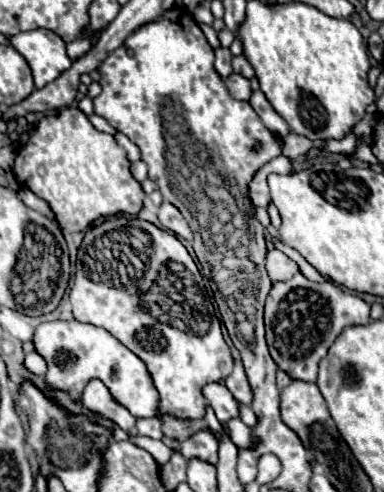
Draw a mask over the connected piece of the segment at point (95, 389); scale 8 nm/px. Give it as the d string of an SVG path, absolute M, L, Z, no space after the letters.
M91 381L85 387L81 401L91 413L97 413L97 415L117 423L123 431L127 431L131 435L135 433L135 417L111 397L109 389L101 381Z

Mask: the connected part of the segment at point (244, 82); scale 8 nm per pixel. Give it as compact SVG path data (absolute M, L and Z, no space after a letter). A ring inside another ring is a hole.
M231 73L231 75L227 77L227 89L229 89L229 93L231 93L235 99L241 99L241 101L249 101L249 97L251 97L249 79L241 77L239 73Z

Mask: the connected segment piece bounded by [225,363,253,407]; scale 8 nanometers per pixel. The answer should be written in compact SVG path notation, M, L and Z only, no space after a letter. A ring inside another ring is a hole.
M241 363L235 365L233 373L225 379L225 385L227 385L227 389L233 393L233 397L235 397L239 403L251 407L253 393L251 393L251 387L249 387L249 381L247 381L247 375L245 375L245 369L243 369Z

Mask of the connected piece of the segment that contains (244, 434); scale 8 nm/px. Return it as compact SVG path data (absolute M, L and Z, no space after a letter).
M241 419L229 421L229 437L237 445L237 449L255 449L257 447L257 439L253 435L253 429L247 427Z

